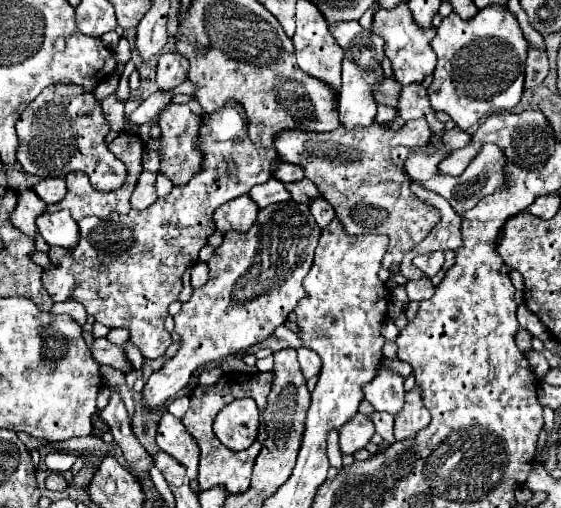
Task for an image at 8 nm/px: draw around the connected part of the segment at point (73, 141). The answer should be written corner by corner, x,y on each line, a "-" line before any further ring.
66,86
66,100
64,102
32,102
22,112
20,120
16,122
16,134
20,140
16,158
22,164
24,172
38,176
38,178
64,178
66,174
70,174
74,170
82,170
90,176
90,184
96,190
104,190
104,192
118,190
120,186
124,186
124,178
128,172
124,170
124,164
108,150
108,146
104,142
110,132
110,124
104,118
102,104
94,98
94,92
82,90
76,96
74,88
78,88
78,86

